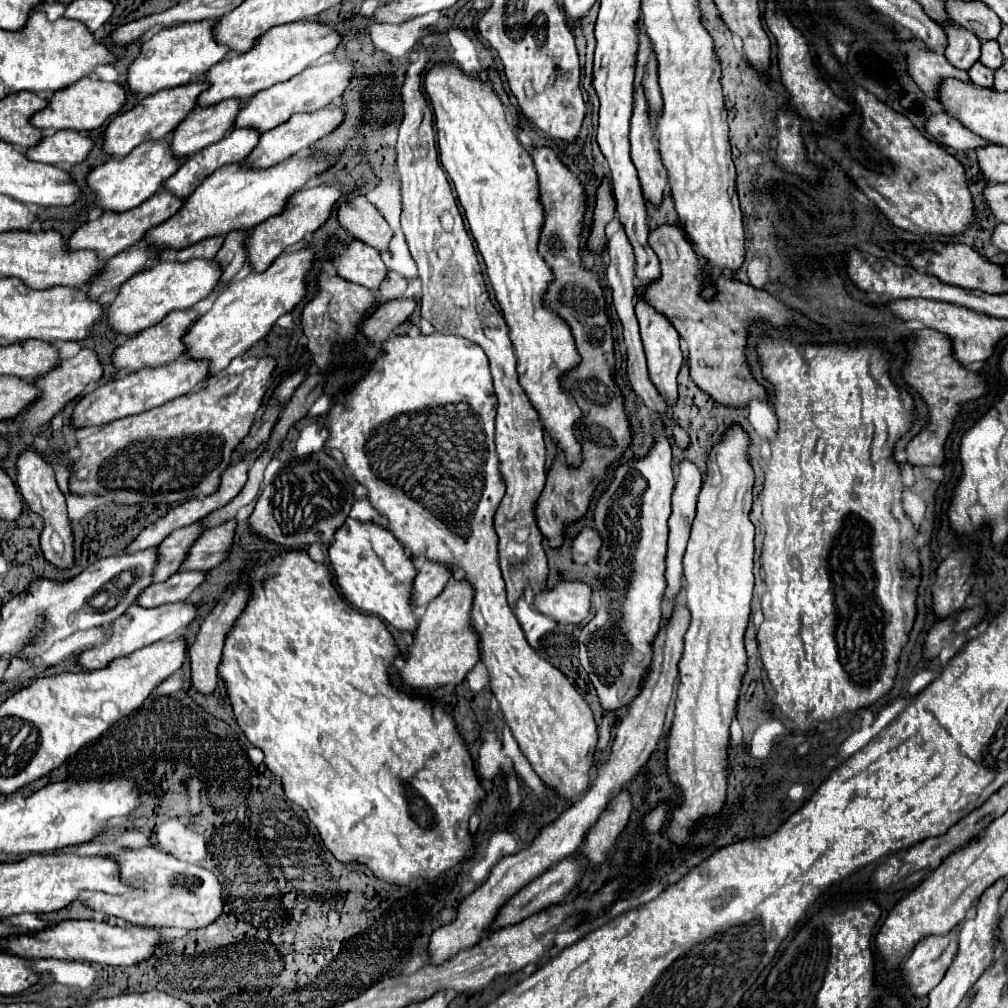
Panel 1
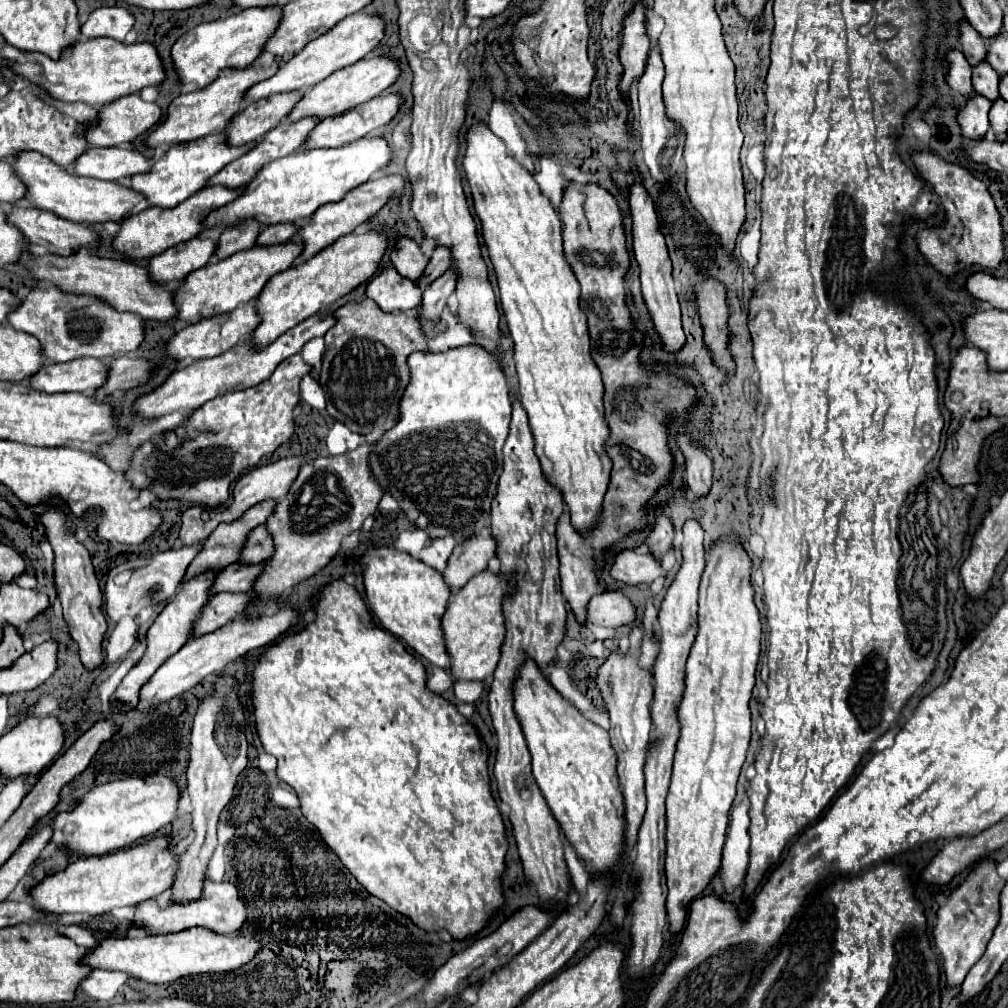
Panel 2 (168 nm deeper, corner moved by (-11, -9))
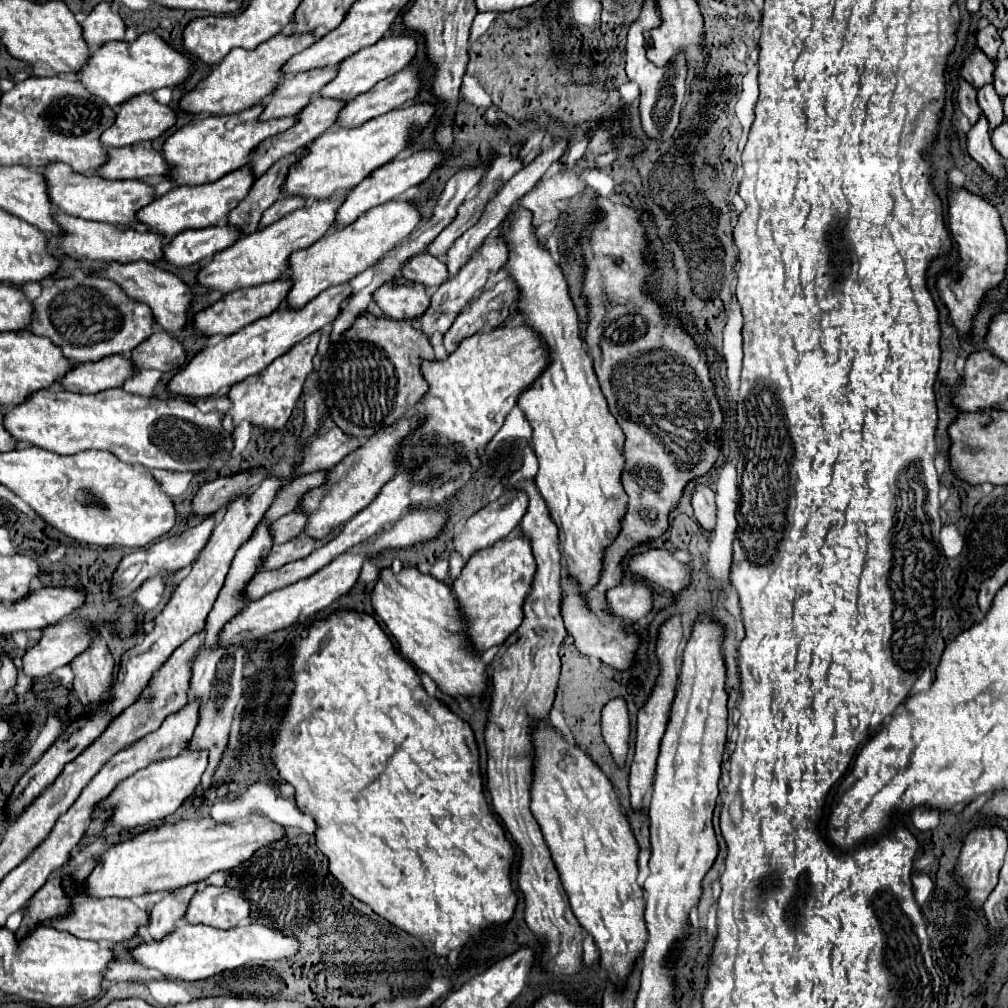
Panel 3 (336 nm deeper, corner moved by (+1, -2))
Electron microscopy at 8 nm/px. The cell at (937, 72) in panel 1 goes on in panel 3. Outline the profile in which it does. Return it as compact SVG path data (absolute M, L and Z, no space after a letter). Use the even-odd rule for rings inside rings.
M981 116L981 120L969 130L967 150L969 150L969 156L987 172L987 176L1001 180L1001 182L1005 182L1003 186L1007 186L1005 160L999 158L999 152L991 146L991 134L989 134L985 116Z

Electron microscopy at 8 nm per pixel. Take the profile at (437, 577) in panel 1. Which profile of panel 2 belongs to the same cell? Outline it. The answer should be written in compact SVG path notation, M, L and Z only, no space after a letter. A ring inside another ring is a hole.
M479 533L471 537L471 541L457 545L447 561L447 569L443 571L445 583L451 591L461 589L487 567L487 561L495 555L495 539L489 533Z

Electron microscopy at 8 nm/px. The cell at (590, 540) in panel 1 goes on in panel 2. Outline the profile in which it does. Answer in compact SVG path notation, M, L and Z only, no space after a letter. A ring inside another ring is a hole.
M623 549L623 551L613 555L609 575L615 581L637 585L637 583L651 583L659 575L665 575L665 571L661 569L661 565L651 555Z

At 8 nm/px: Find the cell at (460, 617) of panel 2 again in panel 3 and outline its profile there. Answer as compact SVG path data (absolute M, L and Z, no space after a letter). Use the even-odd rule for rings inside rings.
M521 532L511 538L503 538L493 546L475 552L459 578L453 582L453 592L461 602L461 610L467 616L467 632L471 634L473 648L483 654L495 644L505 642L523 620L523 604L531 592L535 576L535 558L529 538Z

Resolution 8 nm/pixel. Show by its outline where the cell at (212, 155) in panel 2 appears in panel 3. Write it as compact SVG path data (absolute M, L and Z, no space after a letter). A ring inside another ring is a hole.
M255 104L239 114L223 114L223 116L205 116L197 118L191 124L177 130L173 136L167 138L163 146L165 160L173 166L169 178L177 184L203 184L215 182L225 174L247 166L251 162L251 152L265 140L283 130L289 130L293 124L299 122L297 116L289 118L275 118L275 120L259 120L263 112L261 104Z

